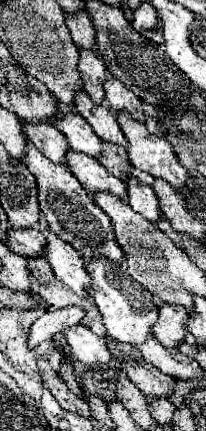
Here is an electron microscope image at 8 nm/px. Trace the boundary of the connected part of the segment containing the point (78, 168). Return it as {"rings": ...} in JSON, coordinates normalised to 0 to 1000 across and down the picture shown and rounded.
{"rings":[[[325,346],[316,383],[432,448],[442,443],[519,443],[539,452],[568,452],[597,466],[617,462],[607,425],[587,415],[529,406],[519,392],[471,378],[461,364]]]}

